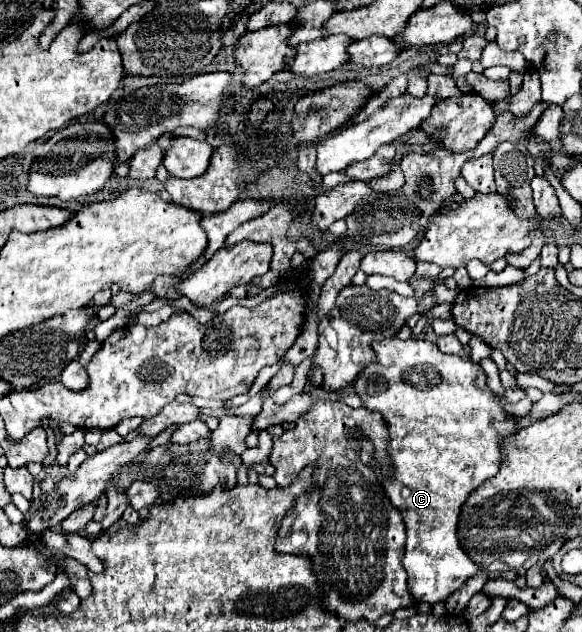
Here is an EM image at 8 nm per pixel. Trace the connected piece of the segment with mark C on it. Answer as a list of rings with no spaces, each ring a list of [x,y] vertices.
[[[421,339],[373,341],[373,349],[377,351],[379,361],[357,377],[355,391],[363,399],[363,407],[381,411],[389,423],[389,453],[395,473],[393,477],[383,479],[383,487],[391,503],[399,509],[407,529],[403,567],[409,575],[409,591],[419,603],[437,603],[479,573],[479,565],[465,557],[465,551],[457,541],[457,517],[461,515],[465,497],[501,469],[501,445],[517,433],[517,419],[503,409],[499,403],[501,397],[489,389],[481,365],[461,355],[441,353],[435,343]]]

